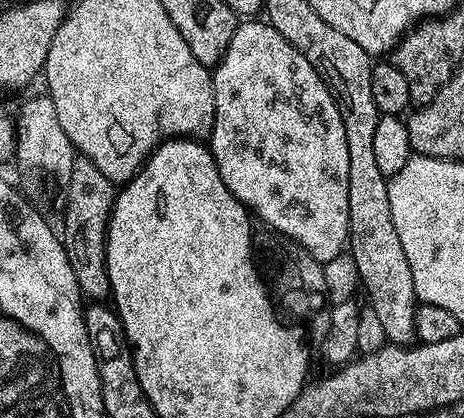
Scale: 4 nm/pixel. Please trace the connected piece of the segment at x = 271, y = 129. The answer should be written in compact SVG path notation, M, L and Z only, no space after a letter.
M248 18L243 22L237 23L234 34L230 38L230 44L224 57L220 59L219 64L215 65L212 72L212 93L214 94L214 116L212 122L212 131L210 133L210 151L214 162L218 166L218 174L222 182L238 198L241 204L248 209L249 213L259 223L267 224L273 231L279 233L281 237L298 244L305 248L315 260L327 262L334 259L335 256L341 255L345 251L348 242L348 151L346 150L346 132L342 130L342 118L338 114L338 106L334 98L328 93L328 88L322 82L320 75L306 62L304 55L274 26L260 18Z

